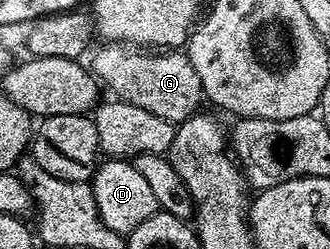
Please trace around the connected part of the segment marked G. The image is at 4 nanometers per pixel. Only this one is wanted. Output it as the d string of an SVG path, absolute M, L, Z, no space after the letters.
M105 43L93 57L91 72L102 86L110 89L112 96L119 101L126 101L135 107L143 107L143 111L151 111L151 115L159 115L159 119L180 123L188 117L194 117L202 108L203 94L199 75L195 75L195 67L191 67L188 56L181 51L146 51L124 43Z

